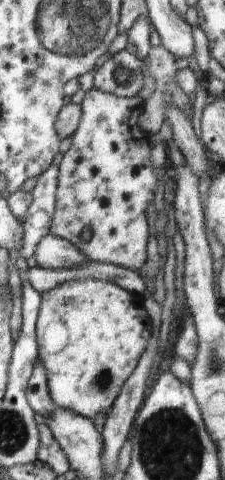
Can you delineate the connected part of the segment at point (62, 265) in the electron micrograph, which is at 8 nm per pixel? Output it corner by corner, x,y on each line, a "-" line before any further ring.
47,234
41,238
35,250
37,265
45,270
67,270
79,266
89,258
73,242

